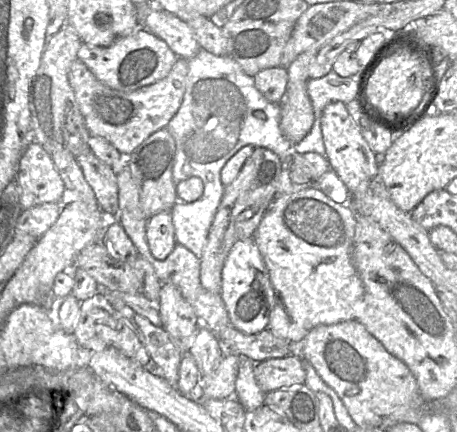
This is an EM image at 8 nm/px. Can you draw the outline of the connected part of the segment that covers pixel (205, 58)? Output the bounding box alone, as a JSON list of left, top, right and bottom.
[166,49,295,259]

